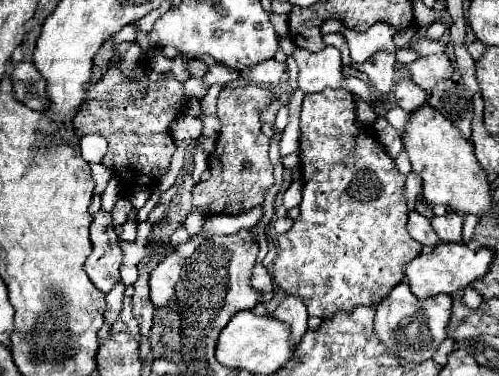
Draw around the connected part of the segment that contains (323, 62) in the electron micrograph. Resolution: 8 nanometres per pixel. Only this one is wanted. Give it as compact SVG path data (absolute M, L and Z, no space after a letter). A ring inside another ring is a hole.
M325 46L321 52L309 52L295 48L293 58L299 66L299 88L309 92L321 92L325 88L347 88L366 103L371 104L368 85L358 78L343 78L341 74L341 54L333 46Z

